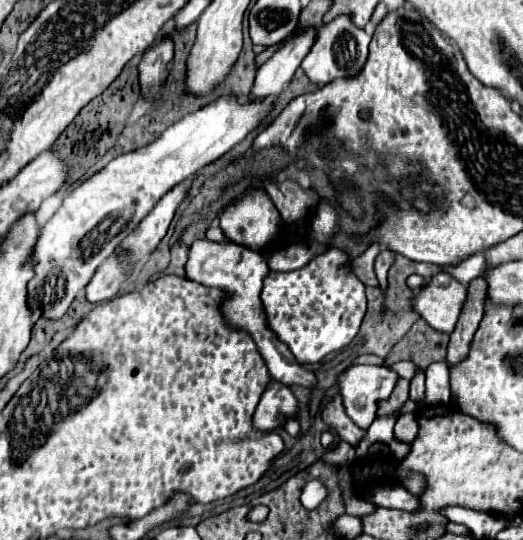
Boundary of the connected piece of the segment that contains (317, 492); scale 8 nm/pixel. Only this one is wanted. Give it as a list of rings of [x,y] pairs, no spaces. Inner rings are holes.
[[[310,480],[302,488],[302,496],[300,496],[302,506],[306,510],[316,510],[320,506],[320,502],[326,498],[326,494],[328,494],[328,490],[326,490],[326,486],[320,480]]]

